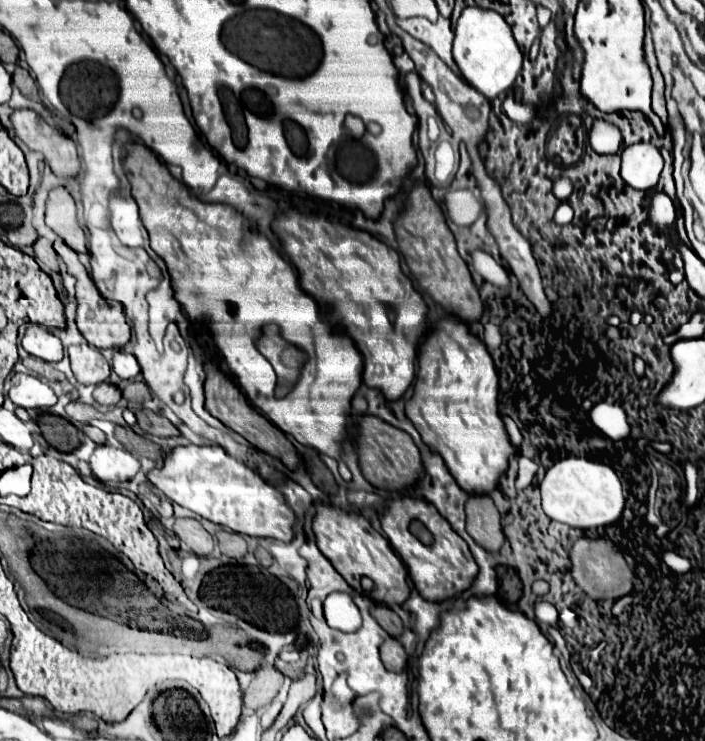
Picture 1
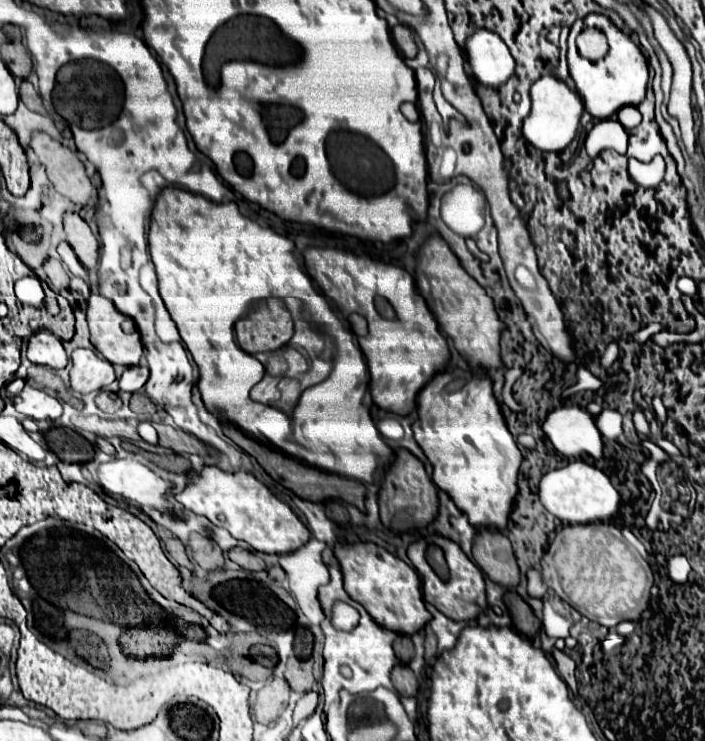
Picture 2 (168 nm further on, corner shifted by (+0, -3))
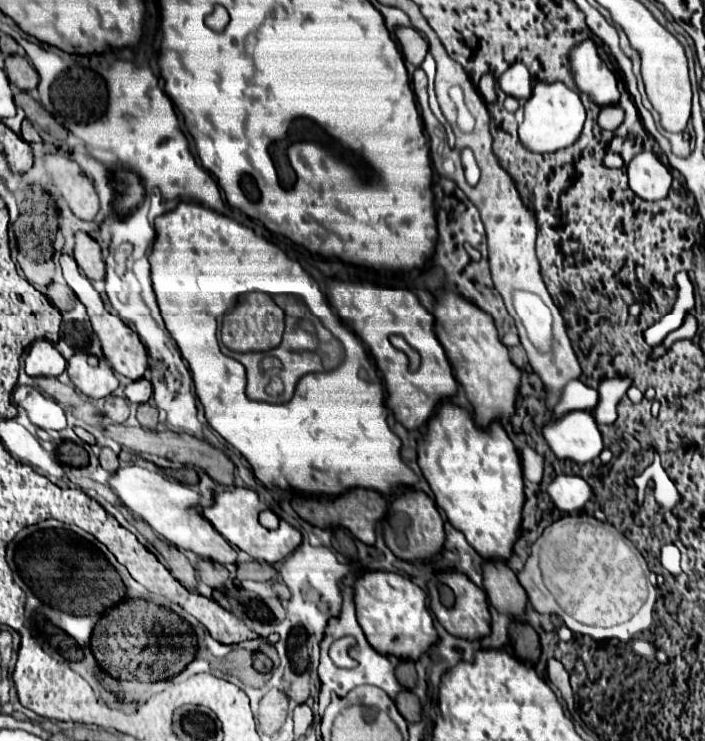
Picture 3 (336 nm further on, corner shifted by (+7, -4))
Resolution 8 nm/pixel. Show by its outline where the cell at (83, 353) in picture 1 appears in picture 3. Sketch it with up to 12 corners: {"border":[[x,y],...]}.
{"border":[[76,353],[66,371],[86,397],[104,399],[120,385],[116,373],[100,359],[88,365]]}

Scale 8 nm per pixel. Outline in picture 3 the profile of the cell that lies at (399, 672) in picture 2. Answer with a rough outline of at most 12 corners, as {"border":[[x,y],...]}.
{"border":[[400,691],[396,707],[408,723],[422,719],[422,707],[412,691]]}

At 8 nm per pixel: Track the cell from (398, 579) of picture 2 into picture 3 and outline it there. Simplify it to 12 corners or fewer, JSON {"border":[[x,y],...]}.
{"border":[[362,573],[360,627],[378,653],[418,661],[438,633],[408,577]]}

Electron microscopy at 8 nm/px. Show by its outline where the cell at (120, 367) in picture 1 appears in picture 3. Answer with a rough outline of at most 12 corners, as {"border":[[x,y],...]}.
{"border":[[132,381],[126,391],[128,401],[136,405],[152,399],[152,383]]}

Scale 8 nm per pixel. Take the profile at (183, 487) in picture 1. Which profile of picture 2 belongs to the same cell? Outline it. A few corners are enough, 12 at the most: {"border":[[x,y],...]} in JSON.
{"border":[[203,466],[187,510],[267,554],[311,532],[251,472]]}

